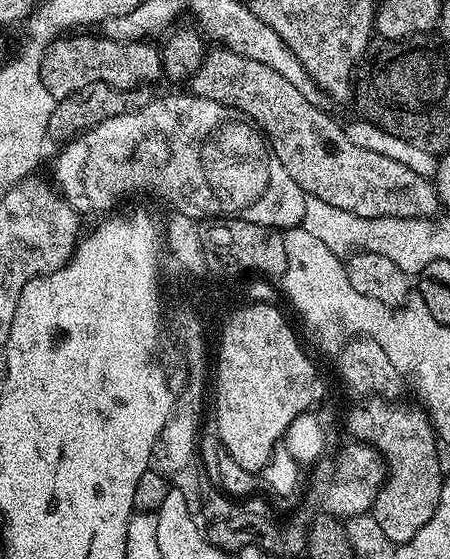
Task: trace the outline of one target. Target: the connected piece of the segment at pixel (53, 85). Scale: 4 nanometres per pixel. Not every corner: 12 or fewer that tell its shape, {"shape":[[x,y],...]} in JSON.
{"shape":[[95,32],[56,37],[39,75],[58,100],[100,82],[146,87],[158,45]]}

